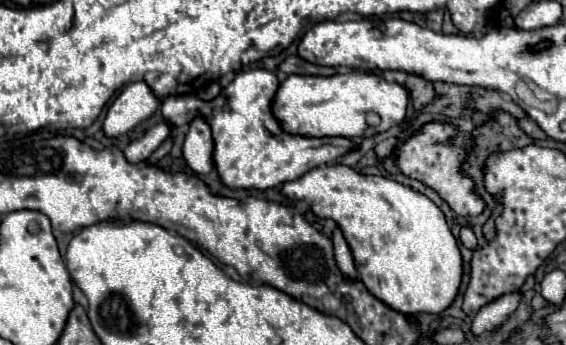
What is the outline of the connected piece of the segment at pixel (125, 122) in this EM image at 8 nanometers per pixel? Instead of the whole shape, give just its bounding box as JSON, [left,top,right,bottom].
[103,82,159,138]

